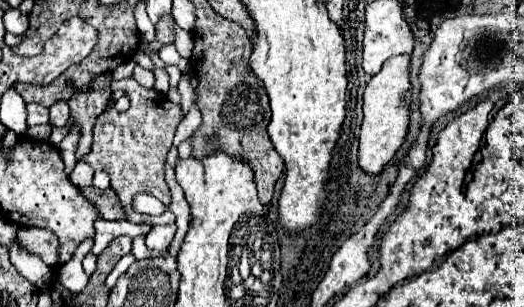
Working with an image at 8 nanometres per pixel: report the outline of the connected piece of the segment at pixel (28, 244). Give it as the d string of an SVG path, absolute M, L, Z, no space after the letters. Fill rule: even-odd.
M19 227L17 241L29 253L39 255L51 269L57 267L57 247L59 247L59 243L57 243L57 237L51 231L39 229L39 227Z

